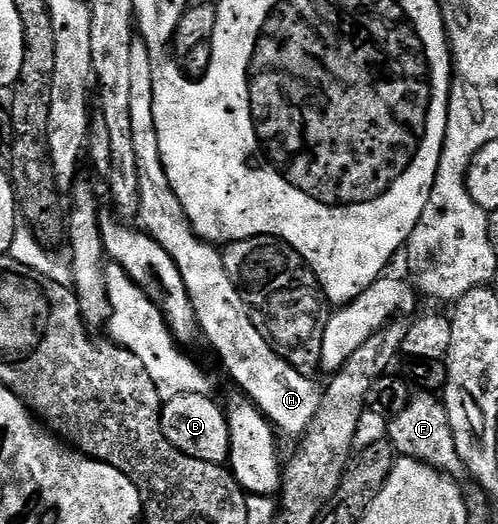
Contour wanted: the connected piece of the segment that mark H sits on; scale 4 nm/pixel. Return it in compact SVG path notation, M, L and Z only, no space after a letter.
M139 38L134 39L131 46L131 130L133 132L132 144L135 146L136 165L139 170L139 194L141 198L141 212L139 224L144 231L153 237L175 262L179 274L183 278L183 286L187 286L187 294L191 298L191 306L195 310L197 327L200 335L217 351L223 367L229 371L229 376L242 388L244 395L253 401L253 405L261 411L266 420L273 425L278 433L286 432L289 436L300 438L311 426L315 414L321 405L321 392L313 385L314 381L308 376L299 374L284 358L280 351L271 347L265 341L265 335L257 327L249 307L241 291L231 282L225 269L225 257L209 241L201 239L195 234L179 198L175 198L175 190L171 182L167 182L167 170L163 166L163 158L159 154L159 134L155 130L155 90L153 89L153 67L147 46Z

